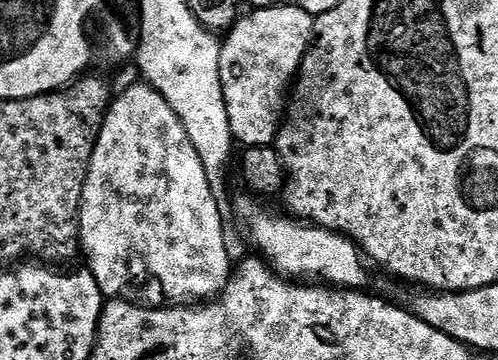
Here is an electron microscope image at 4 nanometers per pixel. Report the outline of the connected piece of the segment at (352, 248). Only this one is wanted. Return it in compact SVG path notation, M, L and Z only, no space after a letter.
M243 194L233 196L233 220L248 234L253 250L265 259L277 275L290 281L308 281L310 277L320 277L321 282L338 289L367 288L368 273L362 263L362 253L350 238L340 232L305 224L282 213L271 214L251 194Z

